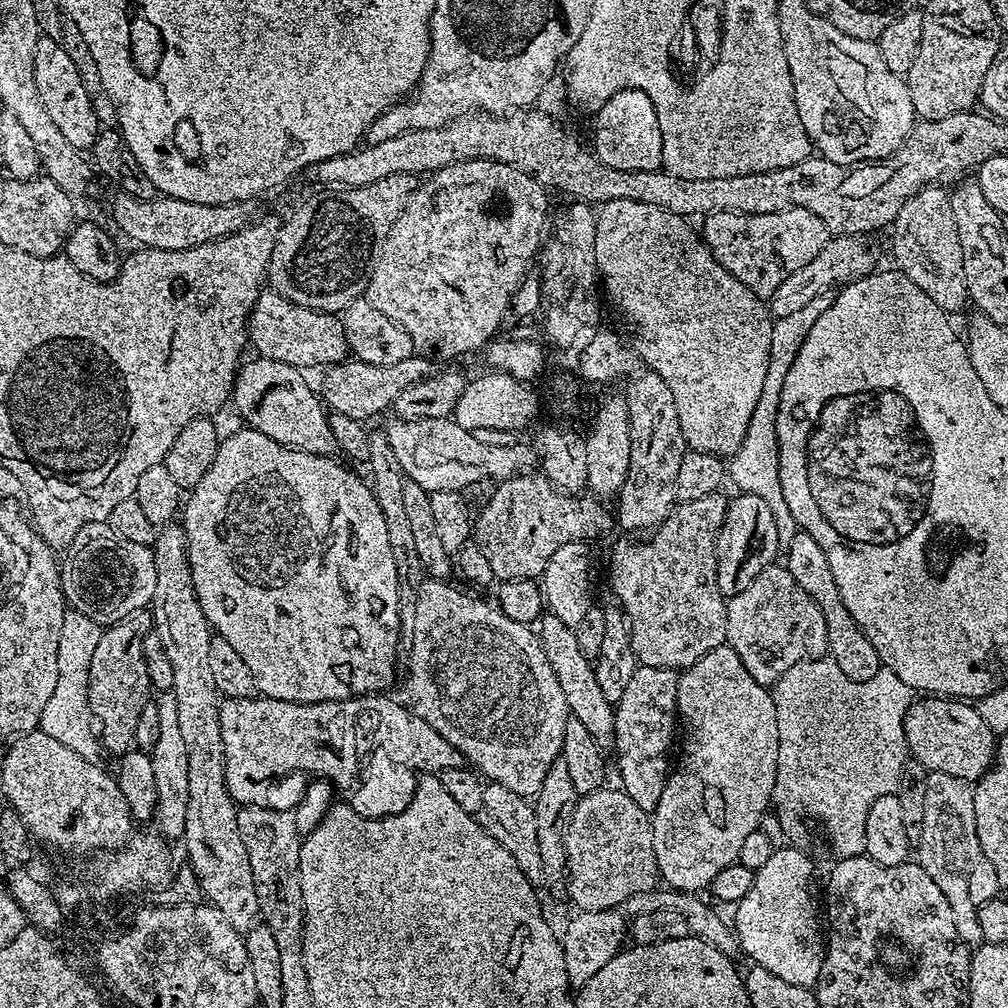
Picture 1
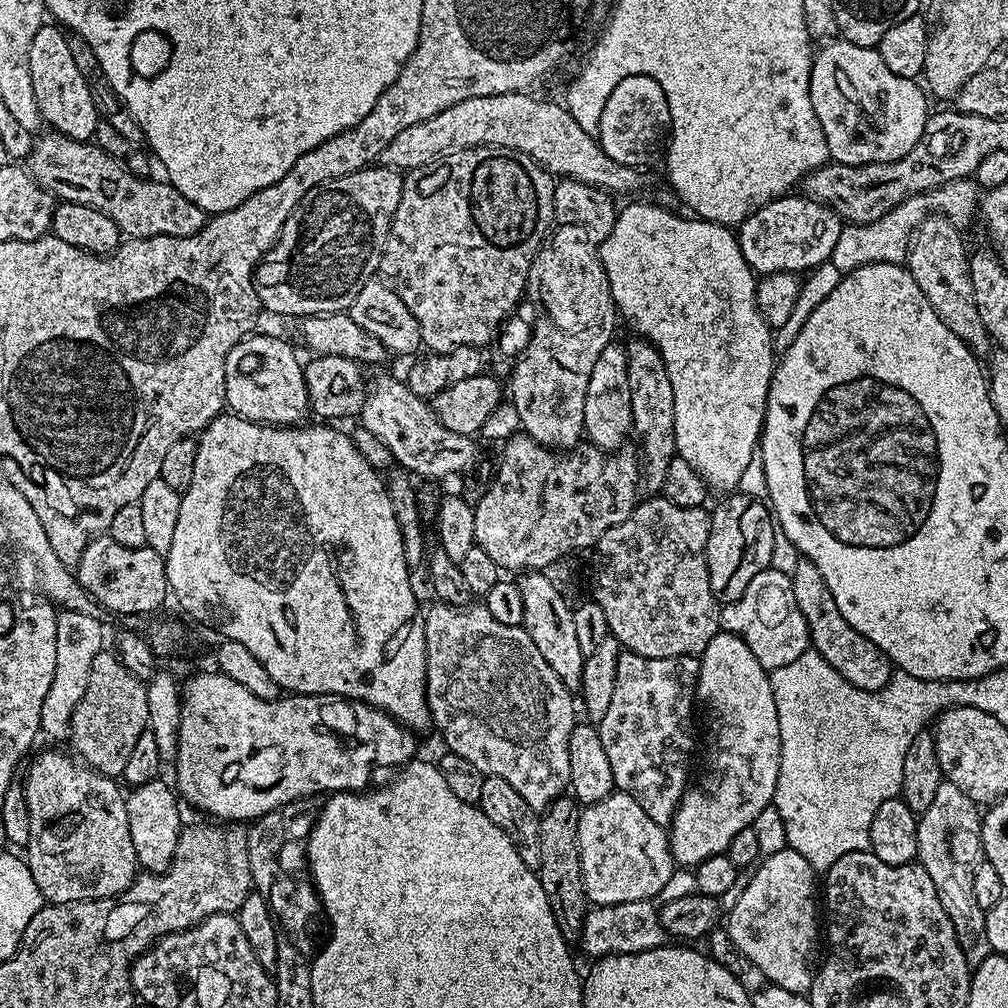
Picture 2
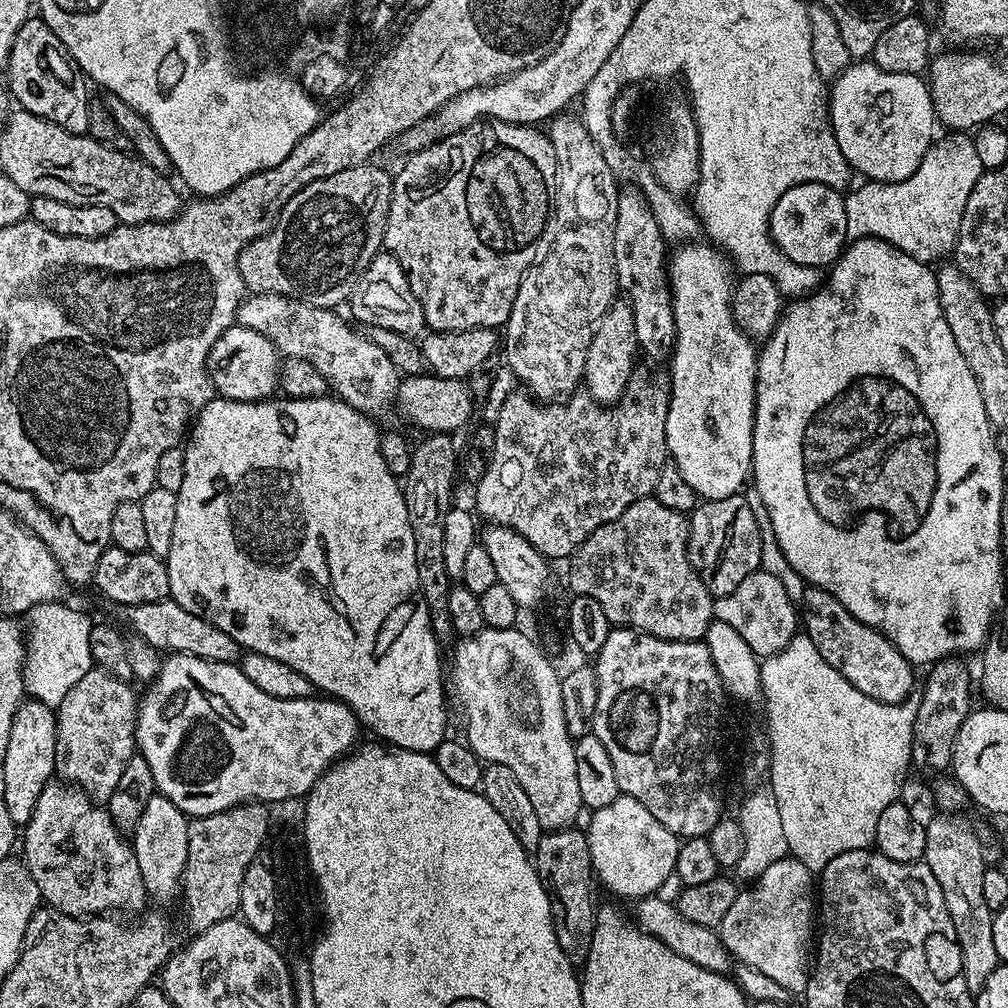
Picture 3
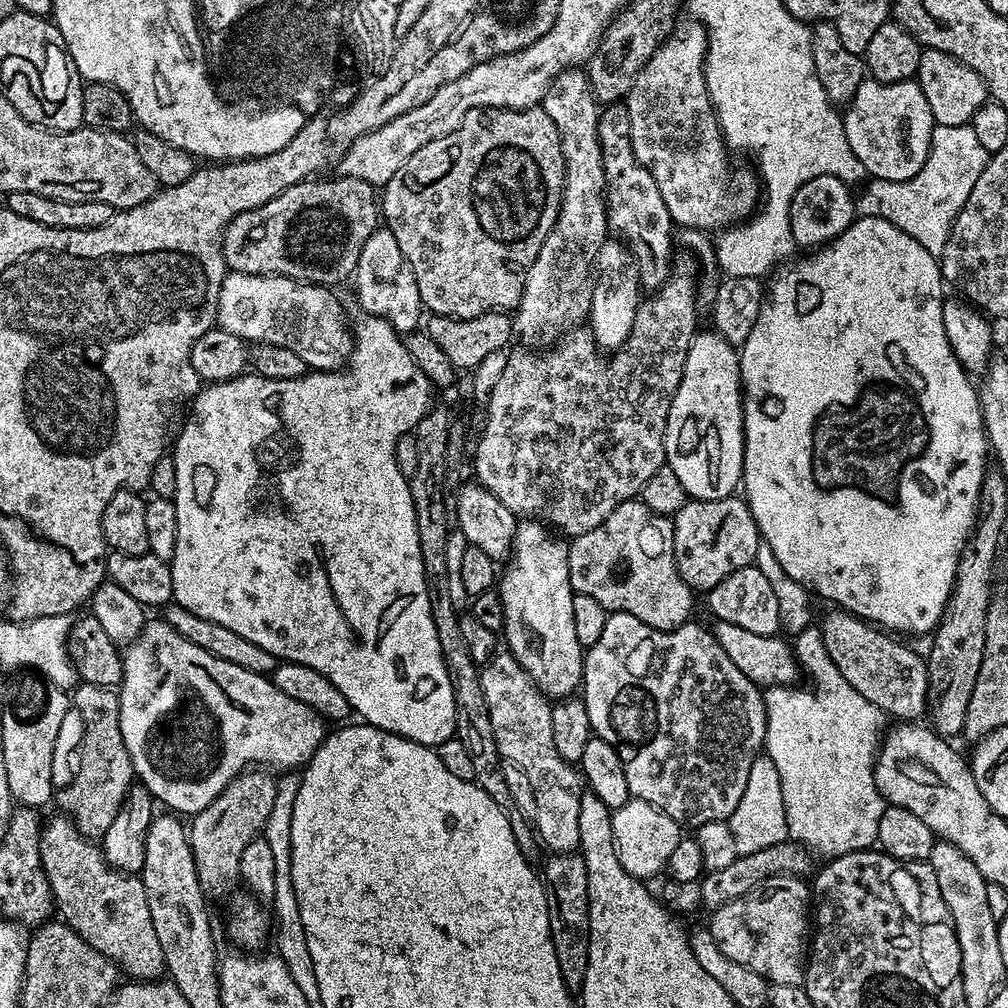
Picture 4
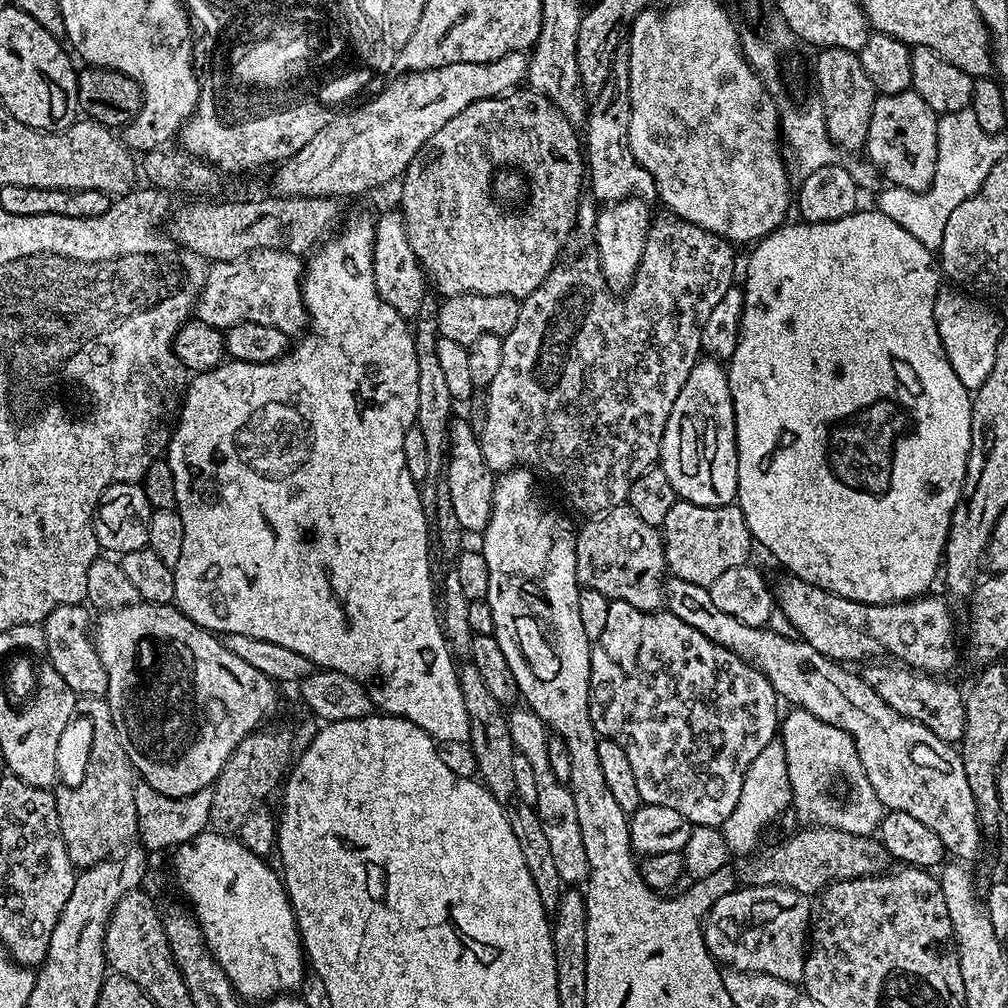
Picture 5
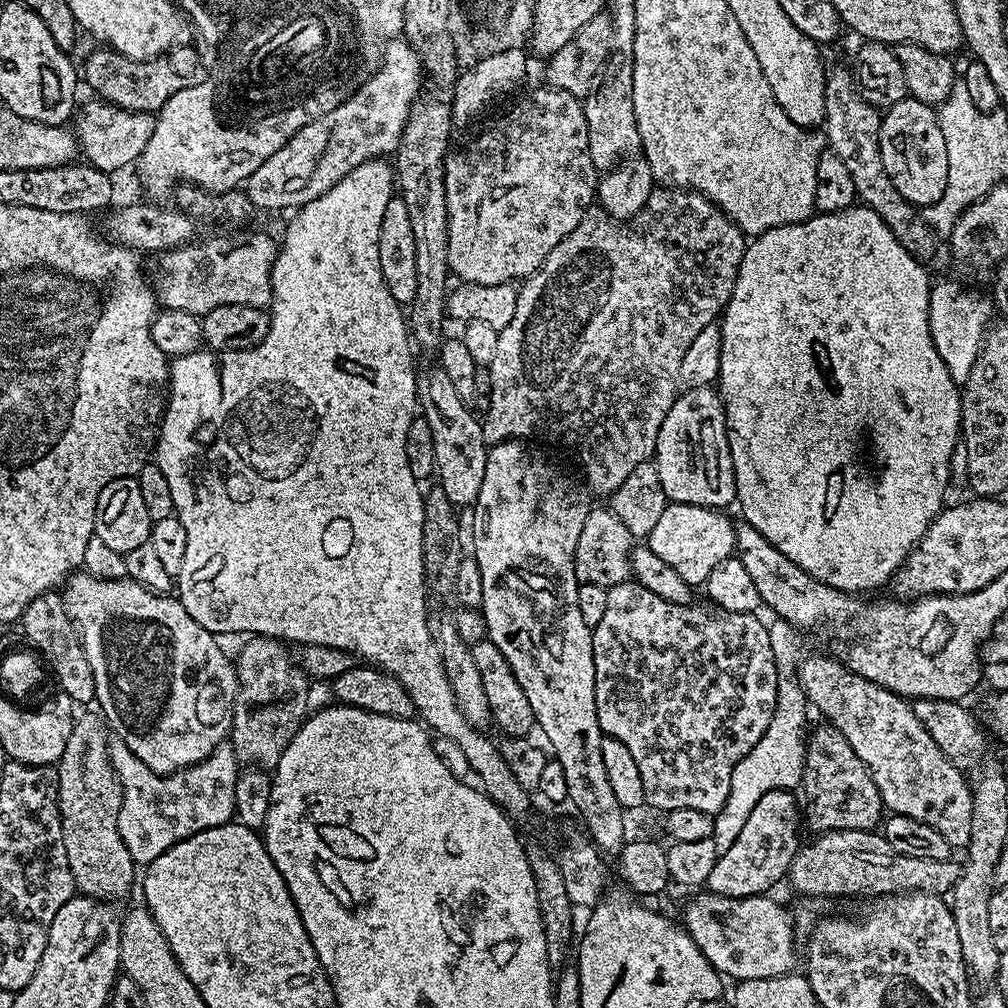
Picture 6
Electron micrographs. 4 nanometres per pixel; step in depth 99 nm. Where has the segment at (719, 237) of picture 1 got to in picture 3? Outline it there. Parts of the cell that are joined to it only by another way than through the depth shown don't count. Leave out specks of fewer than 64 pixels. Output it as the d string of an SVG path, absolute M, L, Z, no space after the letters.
M806 182L786 190L774 206L768 223L768 233L772 241L794 262L811 268L827 269L836 263L840 253L849 243L846 234L846 206L844 196L837 189Z

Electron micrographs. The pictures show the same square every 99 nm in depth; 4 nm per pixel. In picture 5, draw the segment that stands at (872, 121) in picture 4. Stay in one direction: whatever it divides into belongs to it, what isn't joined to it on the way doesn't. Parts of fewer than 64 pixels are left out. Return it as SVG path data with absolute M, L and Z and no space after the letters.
M906 91L902 94L890 94L889 96L877 95L870 110L870 122L868 123L868 137L864 143L866 156L870 163L876 167L881 177L888 179L889 185L897 188L909 188L915 192L922 192L929 188L934 178L934 166L936 165L936 122L938 116L933 112L917 92Z

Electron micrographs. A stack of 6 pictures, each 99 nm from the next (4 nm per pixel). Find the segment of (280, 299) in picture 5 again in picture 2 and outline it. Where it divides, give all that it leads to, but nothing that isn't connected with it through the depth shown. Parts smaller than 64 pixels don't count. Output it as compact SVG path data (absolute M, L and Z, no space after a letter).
M384 376L373 388L371 385L364 397L364 404L360 407L358 420L366 430L370 430L370 434L375 434L389 447L393 461L413 477L425 476L428 479L425 481L436 482L432 480L440 480L443 476L456 476L476 464L477 441L470 436L454 434L454 430L446 430L446 426L442 426L436 416L433 405L416 396L403 379L395 380L392 376Z

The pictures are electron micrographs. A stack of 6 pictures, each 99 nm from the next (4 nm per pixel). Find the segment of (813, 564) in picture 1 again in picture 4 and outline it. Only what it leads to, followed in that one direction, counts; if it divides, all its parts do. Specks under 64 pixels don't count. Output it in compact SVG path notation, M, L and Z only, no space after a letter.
M833 607L831 611L825 614L824 621L819 621L818 627L826 654L830 654L830 662L838 666L838 674L842 674L842 678L846 678L846 682L850 682L850 686L854 686L854 690L866 698L866 702L874 702L874 706L878 706L889 717L897 716L895 719L900 722L919 721L928 711L928 666L925 657L899 644L895 635L845 612L843 608Z

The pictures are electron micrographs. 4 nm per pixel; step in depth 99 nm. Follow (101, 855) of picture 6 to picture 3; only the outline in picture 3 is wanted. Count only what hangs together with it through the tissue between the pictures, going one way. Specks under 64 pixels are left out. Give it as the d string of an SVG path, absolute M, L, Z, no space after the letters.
M92 667L82 674L82 679L70 689L70 694L62 698L56 717L56 772L67 783L88 793L91 800L107 802L114 786L118 786L118 778L122 778L122 770L126 770L126 762L137 751L136 747L136 710L137 693L132 693L133 685L126 680L114 678L106 670Z

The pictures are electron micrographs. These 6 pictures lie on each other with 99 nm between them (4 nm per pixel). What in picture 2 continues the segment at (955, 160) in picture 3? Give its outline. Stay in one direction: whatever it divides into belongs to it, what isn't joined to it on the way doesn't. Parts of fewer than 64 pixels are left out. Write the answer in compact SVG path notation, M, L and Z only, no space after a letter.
M975 179L951 180L928 192L920 192L903 200L894 210L869 224L845 223L838 234L838 242L832 251L831 262L842 273L854 271L863 264L904 264L908 259L908 247L916 235L916 228L930 215L939 214L956 228L967 229L972 216L977 215L982 192Z

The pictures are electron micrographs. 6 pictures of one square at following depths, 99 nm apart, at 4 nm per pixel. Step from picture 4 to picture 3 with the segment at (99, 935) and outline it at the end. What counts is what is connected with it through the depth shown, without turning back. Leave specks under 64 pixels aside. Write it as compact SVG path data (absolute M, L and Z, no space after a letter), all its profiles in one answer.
M49 782L42 794L38 794L38 806L34 806L34 814L22 832L22 863L38 886L43 903L68 916L85 918L112 910L108 908L139 913L145 907L143 904L149 903L150 897L142 882L142 874L138 871L138 858L131 843L125 837L124 840L120 837L123 836L121 829L116 827L107 807L91 800L88 793L67 782L56 783Z

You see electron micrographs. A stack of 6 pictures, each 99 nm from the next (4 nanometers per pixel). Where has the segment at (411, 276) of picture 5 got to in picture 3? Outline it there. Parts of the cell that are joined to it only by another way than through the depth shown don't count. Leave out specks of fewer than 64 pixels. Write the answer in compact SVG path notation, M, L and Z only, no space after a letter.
M386 250L377 252L376 257L366 266L360 276L355 290L350 297L352 312L364 323L364 326L382 326L386 330L394 330L403 336L419 337L425 331L424 315L418 298L414 298L414 290L410 290L410 282L406 282L406 274L402 266Z

